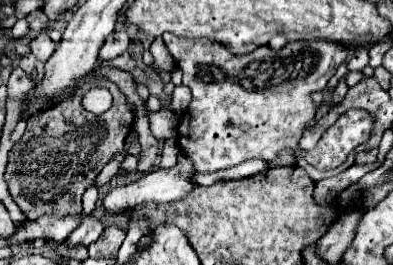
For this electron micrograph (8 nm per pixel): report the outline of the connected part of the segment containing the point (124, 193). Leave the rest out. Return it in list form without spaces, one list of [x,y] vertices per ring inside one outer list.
[[[180,153],[174,167],[150,171],[150,173],[142,175],[138,181],[132,181],[128,185],[120,185],[120,187],[110,189],[106,193],[106,197],[104,197],[104,211],[108,215],[120,215],[120,213],[128,213],[128,211],[136,209],[136,205],[142,205],[142,203],[170,203],[170,201],[180,201],[182,197],[188,197],[190,191],[194,191],[194,187],[198,187],[194,183],[194,173],[196,173],[196,169],[194,169],[194,163],[190,161],[190,157],[186,157],[184,153]]]

